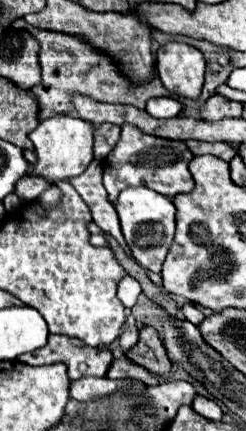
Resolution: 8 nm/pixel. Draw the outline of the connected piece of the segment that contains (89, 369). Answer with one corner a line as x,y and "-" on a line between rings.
51,334
49,342
31,354
21,354
17,358
25,364
43,366
63,362
69,370
69,380
75,382
83,376
105,376
109,364
113,362
113,354
109,348
93,348
79,338
65,338
59,334

